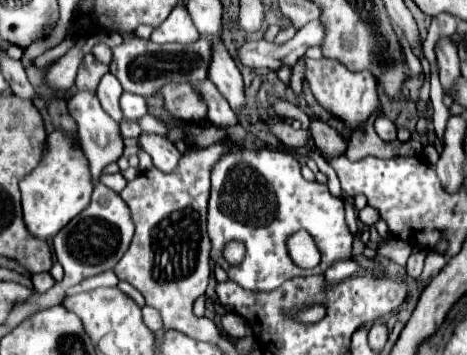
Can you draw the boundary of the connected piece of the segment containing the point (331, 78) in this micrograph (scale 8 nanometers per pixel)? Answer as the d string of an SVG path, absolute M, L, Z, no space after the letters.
M307 59L307 83L315 99L333 115L343 119L349 129L365 123L377 109L377 81L371 71L347 71L347 67L343 63L337 63L335 59Z

